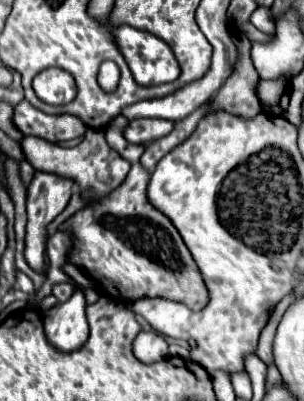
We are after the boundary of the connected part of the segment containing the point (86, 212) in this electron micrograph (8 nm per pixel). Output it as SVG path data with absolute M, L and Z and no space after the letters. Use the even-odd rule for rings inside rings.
M118 115L104 133L108 145L126 161L130 161L130 175L102 203L80 209L60 227L76 235L70 261L78 265L86 275L96 279L106 297L132 301L138 297L162 295L166 299L180 301L194 311L202 311L202 307L206 307L208 303L208 291L202 273L198 271L198 265L194 265L194 259L186 243L182 243L182 235L178 235L178 229L170 223L170 219L166 219L166 215L158 213L156 207L148 203L146 187L150 181L150 173L138 159L138 145L132 145L124 139L126 125L128 119Z

